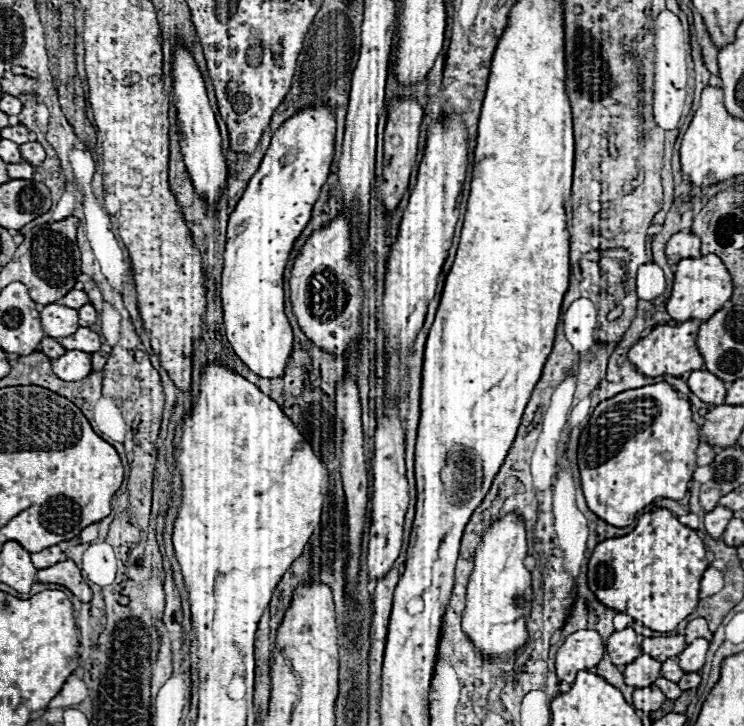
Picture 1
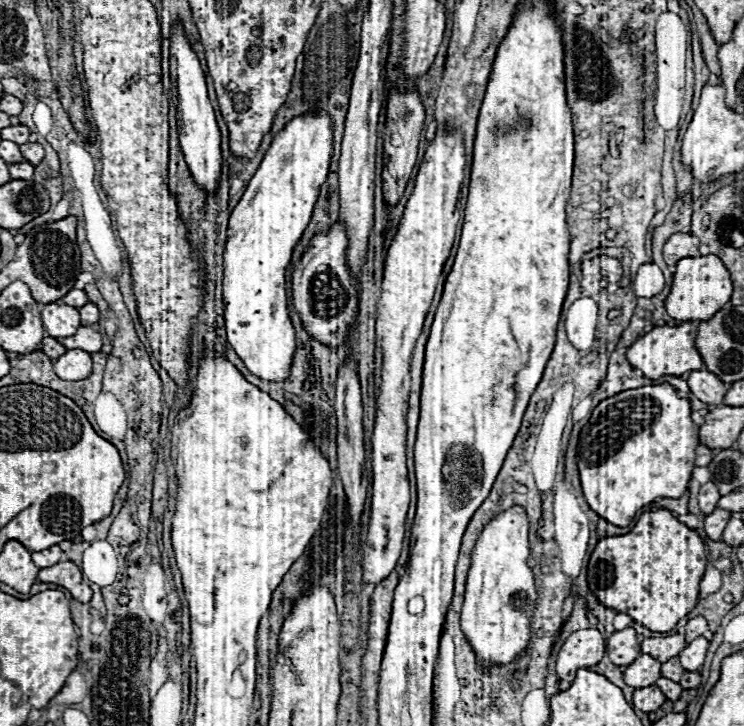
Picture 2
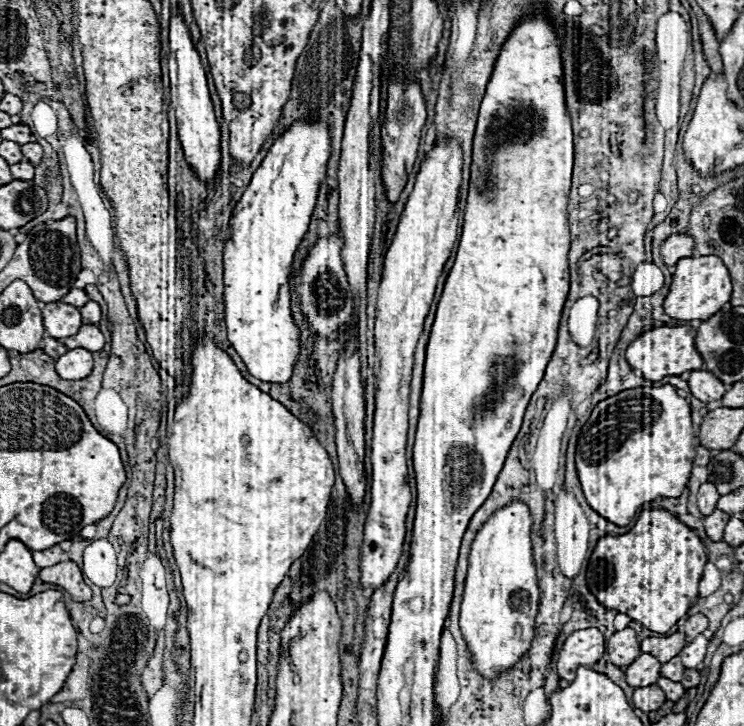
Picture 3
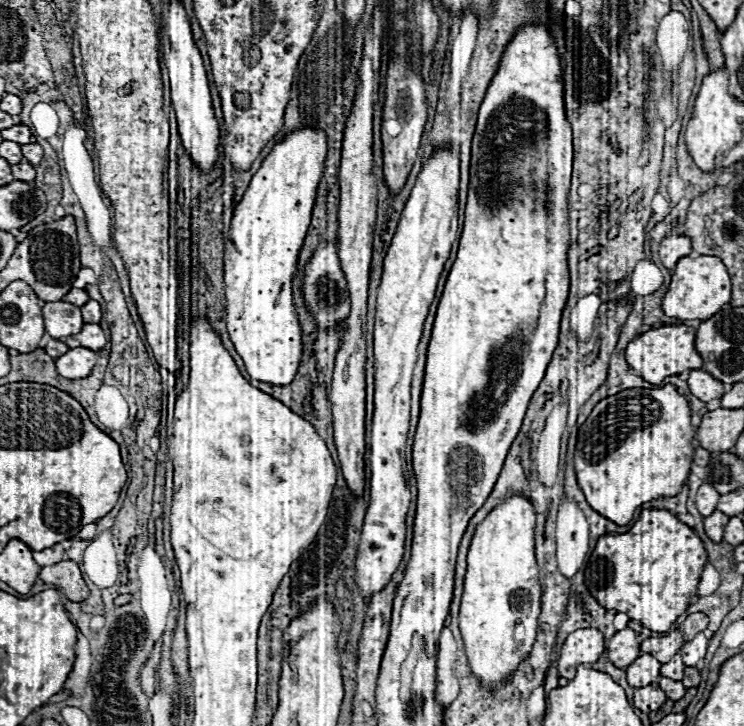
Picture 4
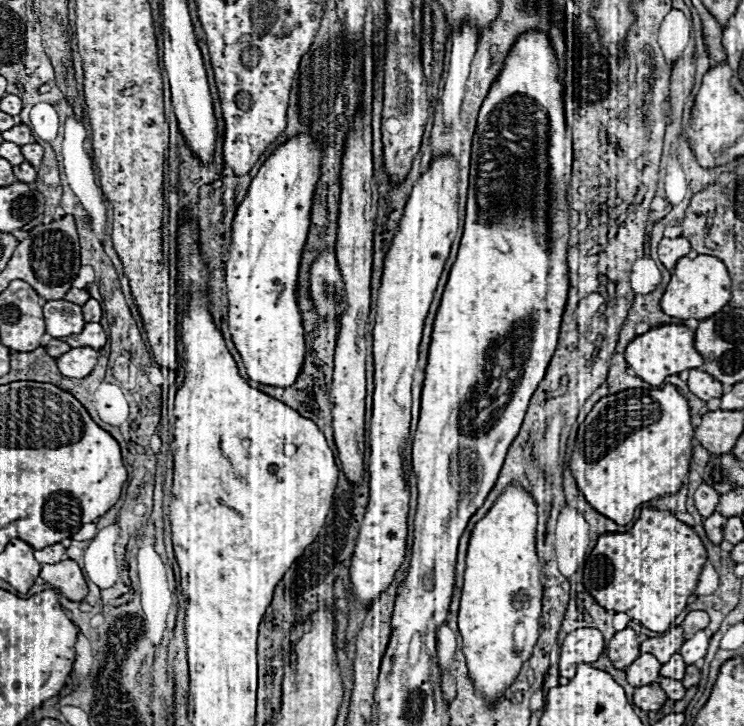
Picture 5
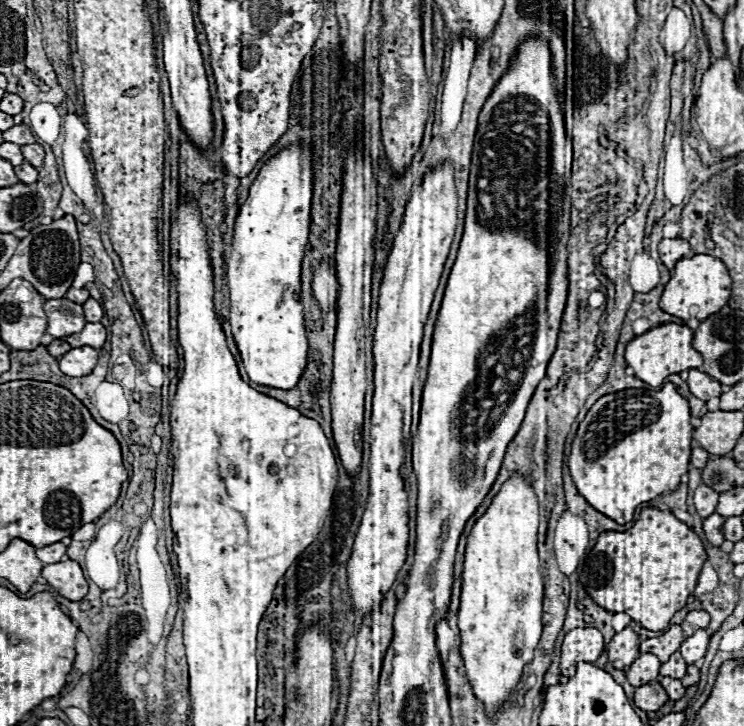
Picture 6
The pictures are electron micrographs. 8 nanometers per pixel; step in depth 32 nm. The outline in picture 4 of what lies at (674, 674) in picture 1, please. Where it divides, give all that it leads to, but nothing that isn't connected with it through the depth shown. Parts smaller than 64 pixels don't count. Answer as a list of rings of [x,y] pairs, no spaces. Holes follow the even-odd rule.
[[[676,654],[676,656],[672,656],[670,662],[662,664],[662,668],[660,668],[660,676],[668,676],[668,678],[672,678],[672,680],[682,680],[682,676],[684,676],[684,668],[686,668],[686,666],[684,666],[680,654]]]

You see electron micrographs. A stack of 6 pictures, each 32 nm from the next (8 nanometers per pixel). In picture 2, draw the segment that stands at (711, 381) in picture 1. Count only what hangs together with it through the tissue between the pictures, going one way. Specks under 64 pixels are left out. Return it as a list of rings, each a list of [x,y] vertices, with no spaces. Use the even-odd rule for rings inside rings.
[[[700,370],[700,372],[692,372],[690,378],[688,378],[688,386],[692,390],[692,394],[706,402],[706,404],[720,404],[724,394],[726,394],[726,386],[722,380],[718,380],[712,372],[708,370]]]

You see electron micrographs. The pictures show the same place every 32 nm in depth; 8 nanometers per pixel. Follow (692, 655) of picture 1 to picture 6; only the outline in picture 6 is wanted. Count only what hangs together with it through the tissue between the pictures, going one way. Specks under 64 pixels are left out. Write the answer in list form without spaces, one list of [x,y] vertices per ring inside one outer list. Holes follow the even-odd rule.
[[[700,628],[692,636],[688,636],[682,642],[682,646],[680,646],[680,654],[684,656],[686,664],[694,664],[700,658],[704,658],[706,648],[708,648],[708,642],[710,642],[710,636],[708,636],[708,632],[704,628]]]

